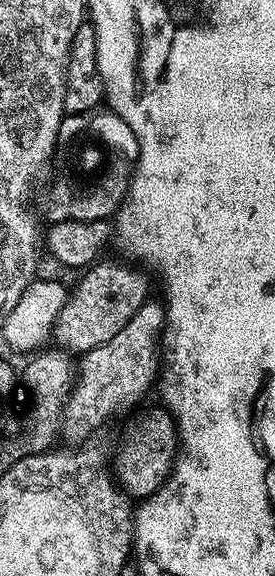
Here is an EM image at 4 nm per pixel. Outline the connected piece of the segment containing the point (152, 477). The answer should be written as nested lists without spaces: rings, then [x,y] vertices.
[[[157,409],[144,411],[131,424],[130,431],[118,446],[118,454],[116,450],[112,458],[112,470],[118,485],[134,500],[155,494],[170,477],[170,469],[174,467],[174,459],[178,456],[178,428],[174,425],[174,419],[169,410]]]

